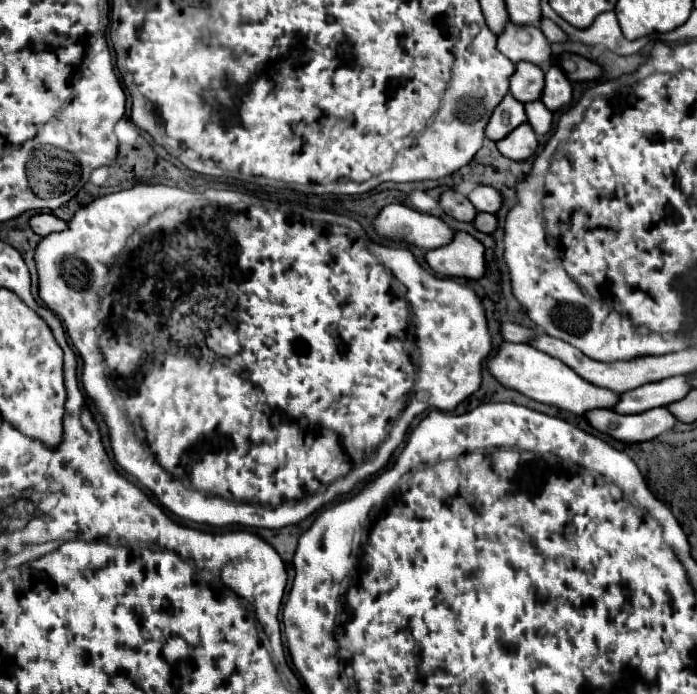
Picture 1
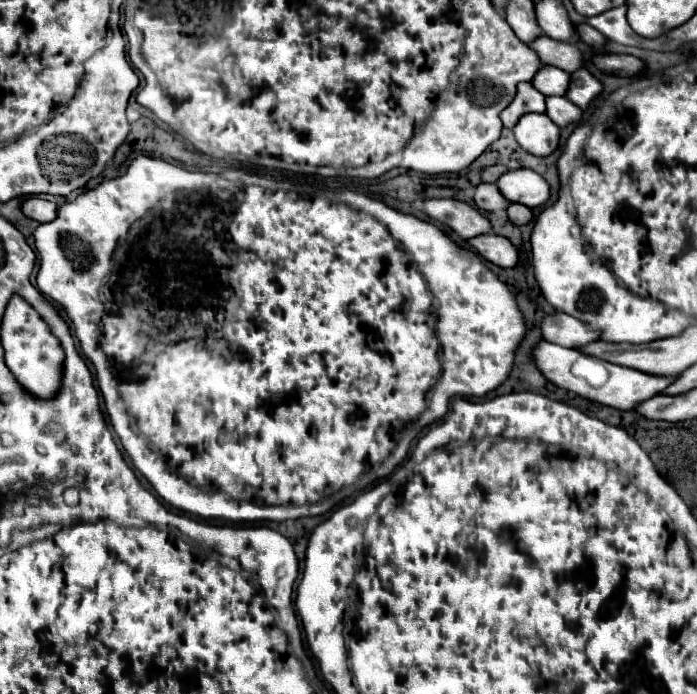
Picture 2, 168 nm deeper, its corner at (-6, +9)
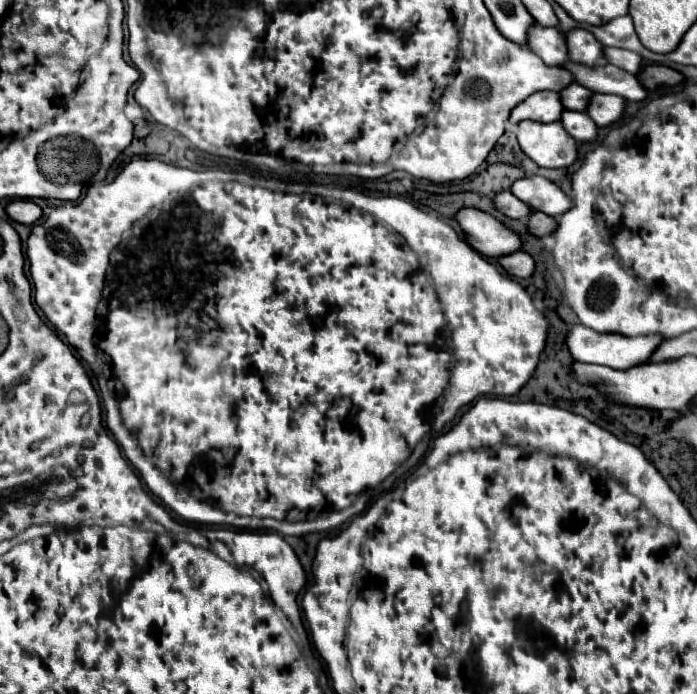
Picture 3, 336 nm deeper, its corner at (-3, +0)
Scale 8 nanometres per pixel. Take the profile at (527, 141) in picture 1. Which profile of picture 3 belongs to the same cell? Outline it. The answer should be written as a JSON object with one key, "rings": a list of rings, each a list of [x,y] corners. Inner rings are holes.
{"rings":[[[518,123],[520,149],[540,167],[568,167],[576,161],[576,141],[562,129],[562,123]]]}

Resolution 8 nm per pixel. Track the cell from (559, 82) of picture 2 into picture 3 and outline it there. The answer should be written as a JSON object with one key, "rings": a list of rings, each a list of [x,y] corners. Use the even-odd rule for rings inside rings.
{"rings":[[[570,83],[568,87],[564,87],[560,91],[560,101],[564,105],[564,109],[570,111],[584,111],[586,109],[586,101],[590,99],[590,89],[584,89],[578,83]]]}

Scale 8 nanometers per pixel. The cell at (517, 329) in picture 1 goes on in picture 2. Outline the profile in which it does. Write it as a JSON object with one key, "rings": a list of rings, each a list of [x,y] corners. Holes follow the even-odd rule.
{"rings":[[[565,312],[547,316],[541,324],[541,332],[547,342],[559,344],[563,348],[583,348],[585,344],[597,342],[601,338],[601,332],[597,332],[595,328],[589,328],[585,322]]]}

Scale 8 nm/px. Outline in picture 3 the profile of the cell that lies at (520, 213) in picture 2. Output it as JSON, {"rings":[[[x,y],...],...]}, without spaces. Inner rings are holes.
{"rings":[[[530,213],[530,219],[528,219],[528,233],[536,235],[536,237],[544,237],[544,235],[550,235],[552,231],[556,229],[556,221],[544,213]]]}

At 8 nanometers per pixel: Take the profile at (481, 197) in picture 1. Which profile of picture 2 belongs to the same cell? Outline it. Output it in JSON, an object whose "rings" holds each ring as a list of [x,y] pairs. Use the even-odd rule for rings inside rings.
{"rings":[[[519,168],[503,174],[497,180],[497,186],[507,200],[519,202],[531,208],[545,204],[551,196],[549,182],[531,168]]]}

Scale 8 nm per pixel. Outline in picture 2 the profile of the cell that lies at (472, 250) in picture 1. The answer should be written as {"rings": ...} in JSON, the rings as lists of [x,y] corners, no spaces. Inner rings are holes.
{"rings":[[[483,234],[469,240],[469,246],[481,254],[485,260],[501,266],[501,268],[515,268],[519,262],[517,248],[503,236],[497,234]]]}

